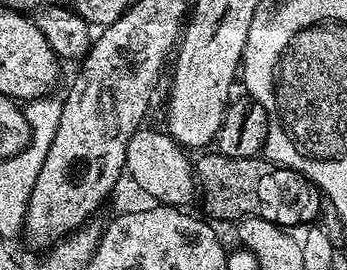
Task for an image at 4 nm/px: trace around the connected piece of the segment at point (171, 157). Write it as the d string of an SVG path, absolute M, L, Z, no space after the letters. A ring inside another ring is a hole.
M139 128L128 142L128 152L125 155L127 175L144 193L154 198L155 203L167 207L189 207L188 204L193 198L195 201L198 194L196 172L191 160L189 162L187 153L171 139L169 133L148 128Z

